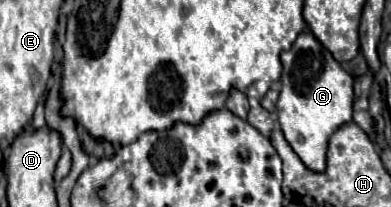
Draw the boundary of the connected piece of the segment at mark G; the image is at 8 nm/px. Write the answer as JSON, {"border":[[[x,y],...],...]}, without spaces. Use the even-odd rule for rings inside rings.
{"border":[[[303,31],[289,51],[281,53],[281,63],[283,73],[277,99],[281,131],[309,169],[323,171],[331,133],[351,121],[353,115],[353,77],[341,69],[323,45],[319,45],[311,31]]]}

